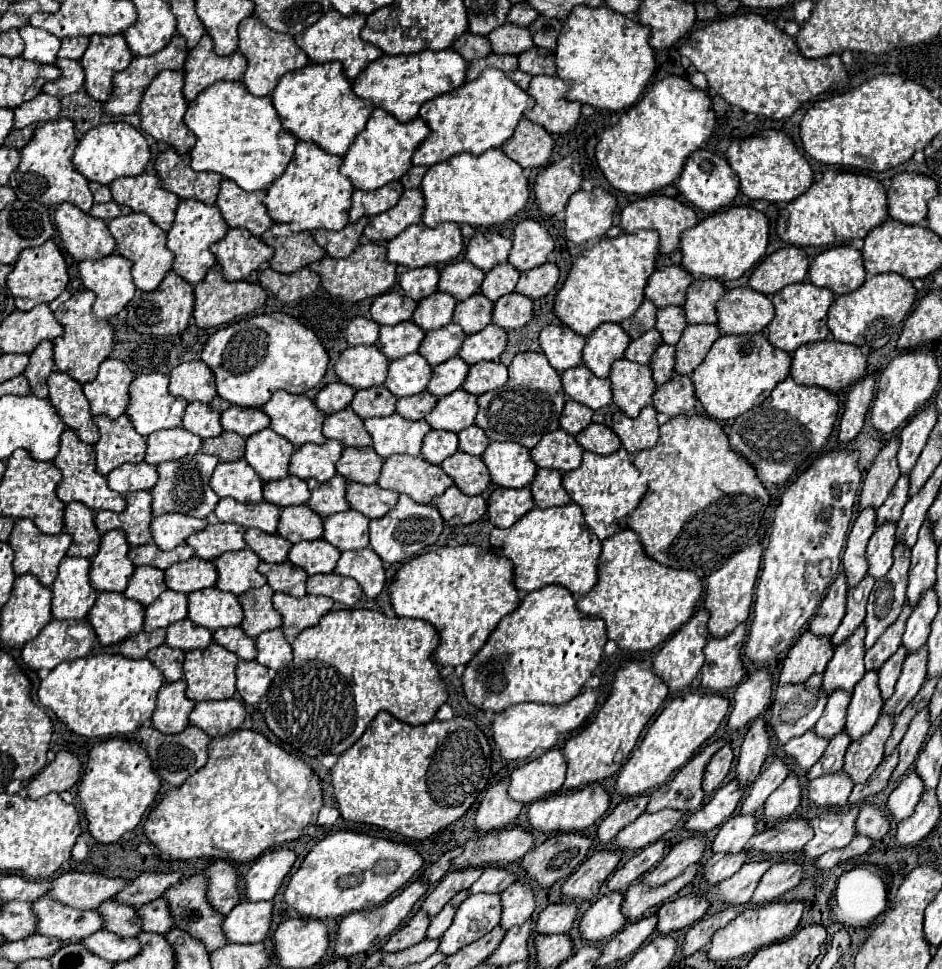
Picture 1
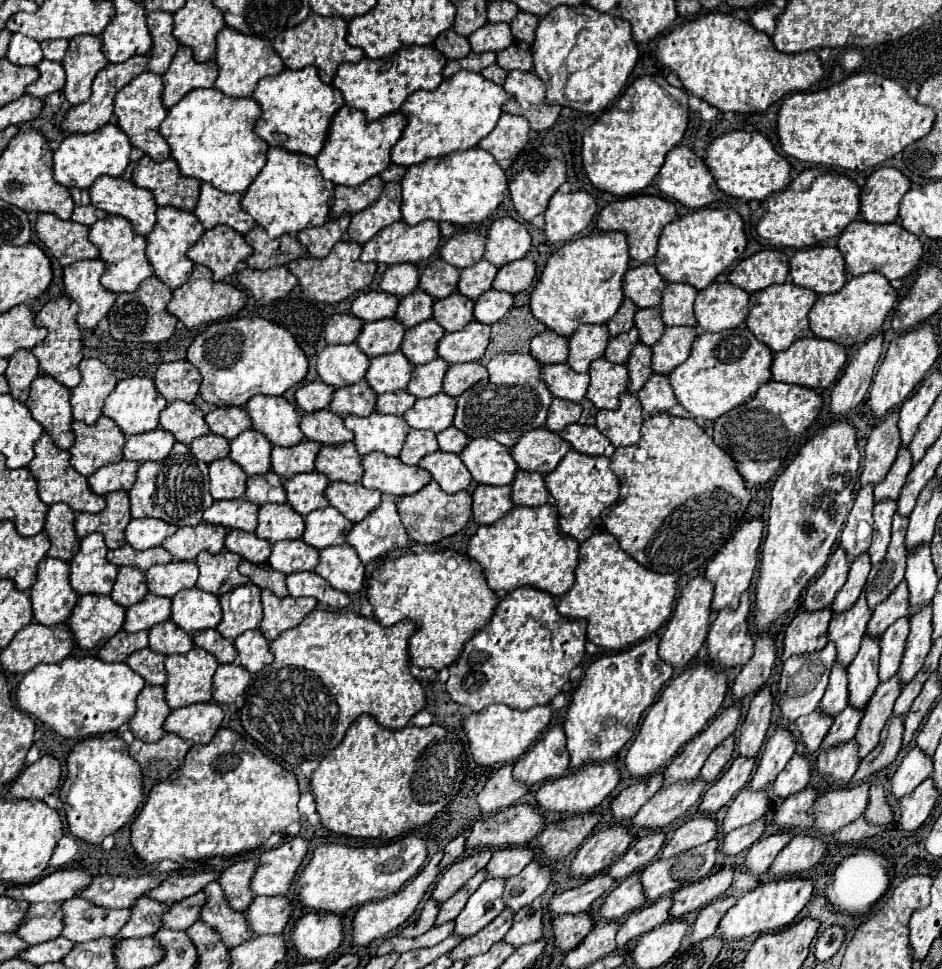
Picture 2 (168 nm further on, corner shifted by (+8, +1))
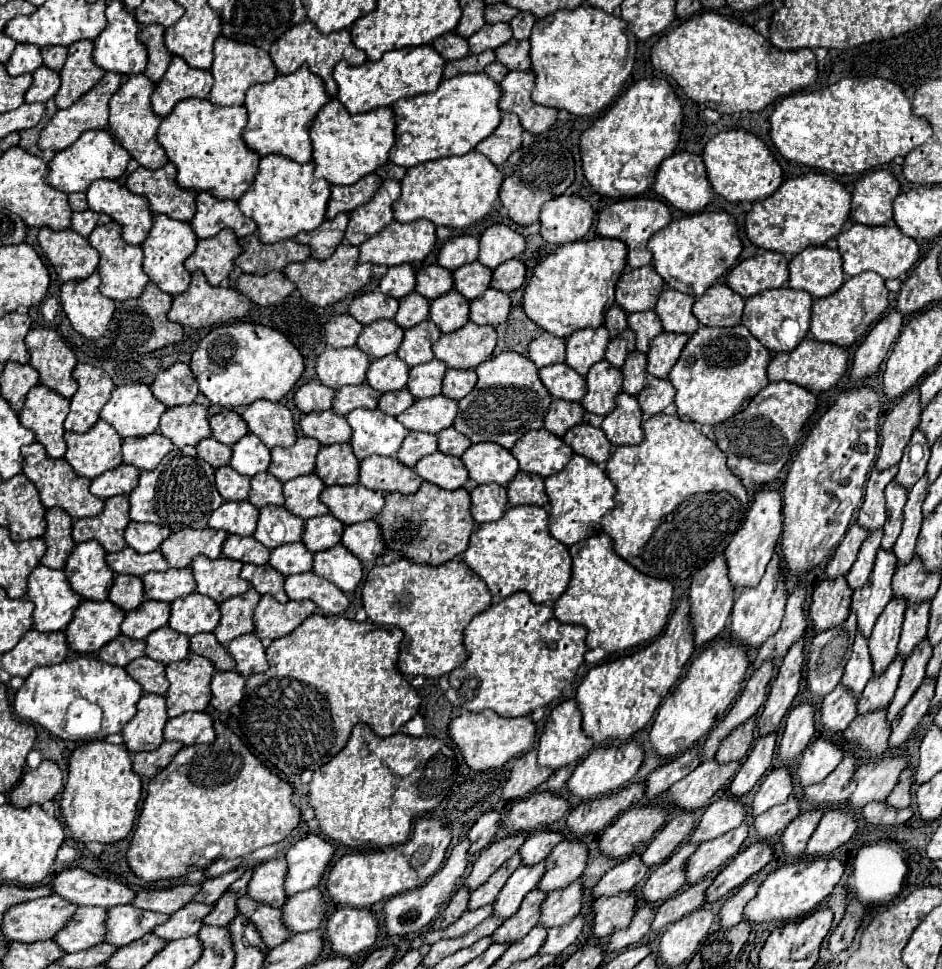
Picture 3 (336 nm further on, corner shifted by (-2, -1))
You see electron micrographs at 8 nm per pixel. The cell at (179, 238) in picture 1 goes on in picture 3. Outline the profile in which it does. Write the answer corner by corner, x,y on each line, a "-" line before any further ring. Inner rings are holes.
157,214
155,224
153,224
147,240
143,242
143,252
145,252
143,270
163,292
173,294
173,296
185,292
191,284
191,272
185,270
183,262
195,252
197,242
199,242
199,238
195,238
195,232
189,222
179,222
175,218

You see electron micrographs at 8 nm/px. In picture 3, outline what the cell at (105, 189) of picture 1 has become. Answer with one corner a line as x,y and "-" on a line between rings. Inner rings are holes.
79,192
79,194
69,194
69,204
71,204
73,212
83,212
83,210
89,208
87,196
85,196
83,192

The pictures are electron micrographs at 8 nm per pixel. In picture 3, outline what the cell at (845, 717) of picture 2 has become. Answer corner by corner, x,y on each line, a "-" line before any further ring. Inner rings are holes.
897,656
891,664
891,668
887,668
885,676
873,676
863,694
861,694
861,700
857,704
857,714
859,716
865,716
869,712
875,712
875,710
883,710
889,706
893,694
895,694
895,688
897,688
897,682
901,678
901,668
903,668
903,658

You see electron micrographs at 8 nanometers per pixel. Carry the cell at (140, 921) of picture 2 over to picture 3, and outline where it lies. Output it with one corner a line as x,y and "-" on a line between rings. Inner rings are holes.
189,902
183,908
179,908
179,912
171,914
167,922
155,926
153,934
155,936
163,936
163,940
179,940
179,938
187,938
199,932
199,926
203,916
209,914
213,906
209,904
199,904
199,902

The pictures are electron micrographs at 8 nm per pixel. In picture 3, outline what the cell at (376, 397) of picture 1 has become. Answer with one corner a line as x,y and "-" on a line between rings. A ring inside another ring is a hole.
357,384
357,386
343,386
337,390
335,402
333,402
333,412
347,416
355,408
367,408
375,410
379,404
381,392
375,392
369,384

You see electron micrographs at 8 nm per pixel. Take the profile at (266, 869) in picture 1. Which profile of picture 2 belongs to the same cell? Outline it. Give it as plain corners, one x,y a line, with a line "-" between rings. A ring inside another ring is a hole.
301,836
287,838
281,846
261,854
259,868
253,876
251,888
259,896
277,896
287,894
291,882
307,854
307,840

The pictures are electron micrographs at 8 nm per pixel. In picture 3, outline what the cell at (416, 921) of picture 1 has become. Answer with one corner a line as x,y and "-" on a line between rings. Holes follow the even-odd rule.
459,888
451,902
447,904
447,908
441,912
441,920
439,920
439,928
447,928
451,922
455,922
467,908
467,900
469,900
469,890
467,888

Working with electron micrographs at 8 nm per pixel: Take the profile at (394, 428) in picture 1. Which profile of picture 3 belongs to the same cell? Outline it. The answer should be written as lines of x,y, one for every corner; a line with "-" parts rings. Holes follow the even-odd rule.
359,408
347,416
347,422
353,428
351,446
359,460
371,454
397,454
405,436
409,434
409,430
395,416
387,416
381,410

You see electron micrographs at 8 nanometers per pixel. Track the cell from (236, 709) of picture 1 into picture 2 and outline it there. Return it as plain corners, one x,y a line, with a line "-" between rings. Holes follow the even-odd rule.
215,702
191,704
173,710
167,716
163,730
169,734
177,734
179,738
193,744
209,744
221,726
221,720
223,710

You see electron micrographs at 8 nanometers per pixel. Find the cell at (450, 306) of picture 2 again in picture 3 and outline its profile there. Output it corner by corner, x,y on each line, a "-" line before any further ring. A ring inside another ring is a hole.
451,290
431,302
429,318
441,328
443,334
455,332
469,322
469,300
463,298
457,290

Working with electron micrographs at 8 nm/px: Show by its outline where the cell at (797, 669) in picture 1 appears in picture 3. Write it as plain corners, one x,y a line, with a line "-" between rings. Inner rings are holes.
845,578
839,580
823,580
813,590
813,602
809,608
809,616
813,620
813,632
825,632
833,626
839,626
849,616
851,604
851,588
847,588

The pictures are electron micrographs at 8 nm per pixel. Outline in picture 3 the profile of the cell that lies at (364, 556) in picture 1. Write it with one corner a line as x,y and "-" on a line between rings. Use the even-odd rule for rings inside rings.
343,544
317,552
313,572
333,582
343,592
353,592
363,580
363,564

